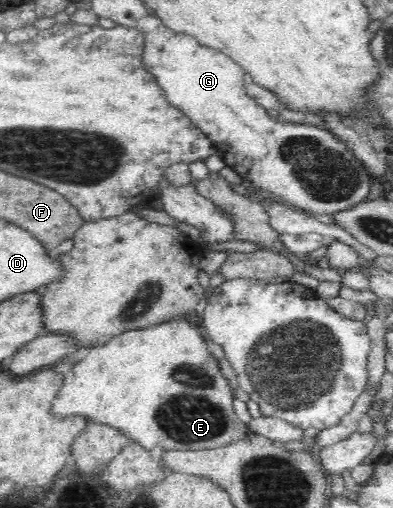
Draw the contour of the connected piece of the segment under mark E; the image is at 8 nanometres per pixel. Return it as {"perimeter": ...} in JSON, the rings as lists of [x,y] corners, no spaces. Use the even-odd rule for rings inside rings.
{"perimeter":[[[194,315],[176,317],[172,320],[150,325],[148,329],[126,331],[126,333],[120,333],[120,335],[115,335],[104,340],[101,344],[92,345],[88,355],[65,374],[62,387],[56,399],[54,399],[54,403],[52,403],[54,416],[70,416],[72,413],[88,415],[88,421],[108,423],[112,427],[122,429],[131,441],[137,441],[142,444],[142,447],[150,450],[153,450],[154,447],[158,447],[158,445],[168,451],[176,449],[182,451],[207,449],[222,447],[222,445],[234,443],[236,439],[242,439],[242,435],[246,435],[246,433],[249,432],[249,428],[236,416],[235,407],[233,406],[235,392],[228,384],[228,379],[220,372],[219,359],[214,358],[207,349],[208,340],[204,334],[204,328],[201,323],[194,318]]]}

